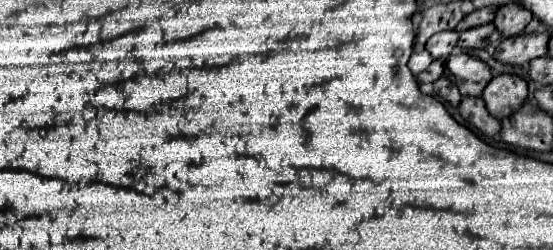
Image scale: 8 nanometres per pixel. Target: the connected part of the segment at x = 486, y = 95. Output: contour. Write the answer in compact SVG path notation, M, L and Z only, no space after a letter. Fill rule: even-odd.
M498 75L482 93L482 99L486 103L486 109L496 119L510 117L514 111L518 111L528 97L528 85L524 79L516 75Z

